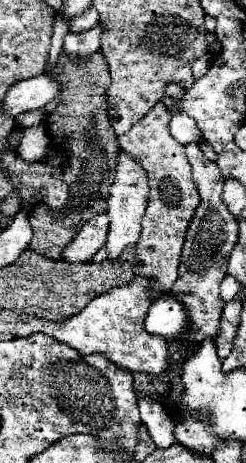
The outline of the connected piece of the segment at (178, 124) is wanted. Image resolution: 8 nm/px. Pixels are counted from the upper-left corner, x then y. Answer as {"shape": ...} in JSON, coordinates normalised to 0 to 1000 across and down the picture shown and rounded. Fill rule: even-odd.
{"shape":[[[707,212],[707,225],[715,225],[715,242],[699,242],[699,255],[691,255],[699,294],[748,315],[772,307],[821,307],[821,289],[813,289],[797,263],[748,246],[748,238],[732,233],[715,212]]]}

